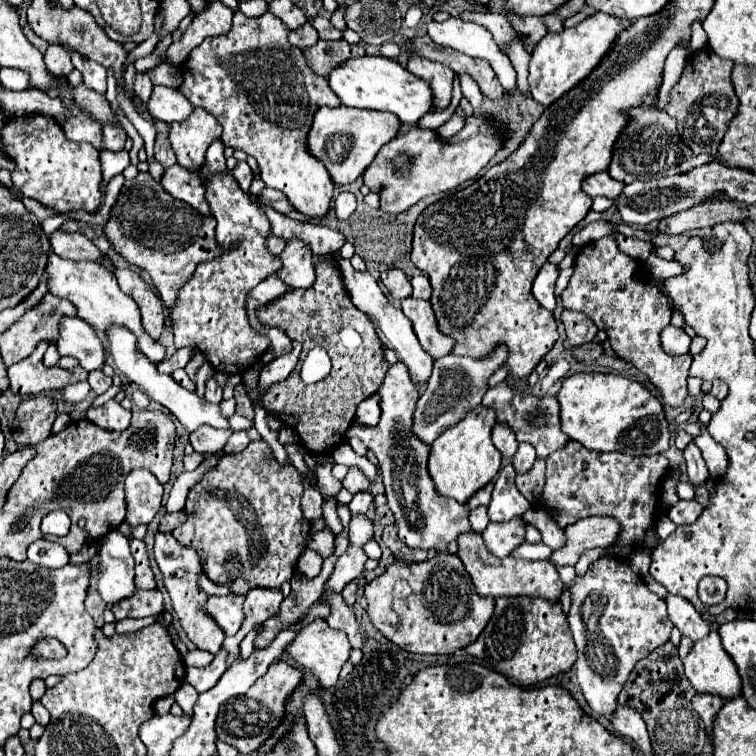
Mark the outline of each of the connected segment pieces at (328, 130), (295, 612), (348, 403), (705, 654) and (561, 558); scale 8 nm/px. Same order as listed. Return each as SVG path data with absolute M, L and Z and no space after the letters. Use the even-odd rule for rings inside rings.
M344 105L320 107L316 111L312 131L308 133L308 149L312 149L312 155L326 165L334 183L348 185L364 173L364 169L374 161L374 157L386 143L398 137L398 131L400 119L394 113L368 111Z
M347 505L337 506L337 513L343 525L343 532L335 538L335 550L333 555L330 557L326 557L324 559L324 565L322 565L322 571L320 571L320 575L318 577L314 577L314 579L308 579L308 577L304 577L302 573L298 573L296 577L292 577L292 581L290 581L290 585L292 585L292 593L290 593L290 597L286 597L284 601L282 601L282 605L280 605L278 614L272 617L272 619L268 619L266 623L264 623L264 631L256 637L256 641L254 641L254 647L268 647L274 639L276 639L276 635L284 629L284 627L292 627L292 625L298 625L306 615L308 615L308 611L310 611L310 607L322 597L322 587L324 587L324 583L326 583L326 579L332 575L332 571L334 571L334 563L336 563L336 559L346 551L349 545L348 541L348 527L351 519L351 513Z
M334 259L316 263L316 281L312 287L288 289L272 303L258 307L256 315L262 325L278 327L302 343L302 357L296 369L286 381L276 383L266 391L266 411L284 421L286 427L292 427L302 437L306 449L314 453L334 451L344 441L342 437L354 421L358 403L378 391L388 371L388 363L382 359L382 343L376 335L374 323L348 297L342 271ZM316 345L322 345L328 351L332 359L332 371L320 383L306 385L300 379L300 365L306 353Z
M712 623L712 633L704 641L696 641L688 657L684 659L684 673L696 693L710 693L718 695L722 699L734 699L742 695L742 681L736 669L736 663L732 657L728 657L726 649L722 647L722 641L718 637L718 623Z
M606 517L580 519L564 529L566 543L560 549L552 551L550 561L556 567L576 565L586 551L608 547L612 541L616 541L618 531L620 525L616 525L616 521L608 521Z

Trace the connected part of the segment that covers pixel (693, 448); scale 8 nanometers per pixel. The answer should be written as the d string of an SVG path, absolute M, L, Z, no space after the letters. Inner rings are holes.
M688 443L688 447L684 449L684 461L688 465L688 477L690 477L692 485L700 485L708 479L708 469L706 469L706 463L700 455L698 445Z

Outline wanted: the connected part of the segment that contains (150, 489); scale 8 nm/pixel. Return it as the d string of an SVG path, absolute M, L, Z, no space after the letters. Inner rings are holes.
M136 469L132 471L126 481L126 523L130 527L136 527L140 523L150 523L152 517L160 509L160 499L162 499L162 485L148 473L146 469Z

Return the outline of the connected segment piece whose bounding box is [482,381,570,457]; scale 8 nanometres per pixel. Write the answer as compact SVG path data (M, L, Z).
M506 381L488 389L484 399L482 399L482 405L488 407L488 409L494 409L496 411L496 419L498 421L504 421L512 427L512 431L516 433L516 439L518 441L528 441L536 447L538 451L538 457L548 457L550 453L554 453L556 449L564 447L570 439L566 433L562 433L560 429L560 417L558 417L558 401L554 397L534 397L534 395L520 395L516 393Z

